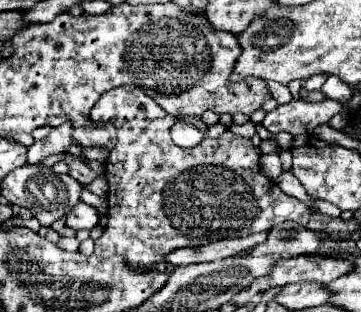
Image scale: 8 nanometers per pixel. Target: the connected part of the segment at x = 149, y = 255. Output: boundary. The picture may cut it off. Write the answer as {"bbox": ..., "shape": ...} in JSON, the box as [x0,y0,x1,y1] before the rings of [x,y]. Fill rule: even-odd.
{"bbox":[91,86,311,270],"shape":[[[119,86],[105,92],[93,106],[91,118],[113,122],[117,128],[117,144],[105,162],[109,212],[107,226],[101,238],[95,240],[97,258],[121,256],[129,262],[129,266],[133,266],[133,270],[155,270],[157,264],[177,248],[203,246],[205,242],[239,238],[253,232],[269,232],[273,226],[287,220],[305,226],[311,216],[311,208],[305,202],[287,196],[261,172],[263,152],[251,142],[251,138],[235,136],[229,130],[225,130],[219,138],[211,138],[207,136],[207,126],[199,118],[183,118],[183,122],[191,122],[197,130],[201,130],[205,138],[193,148],[181,148],[169,134],[171,126],[177,124],[179,118],[163,114],[163,110],[137,86]]]}

